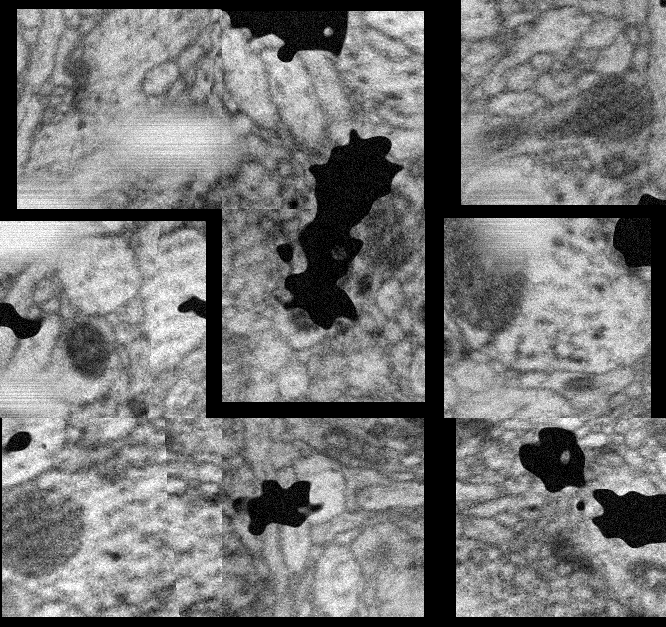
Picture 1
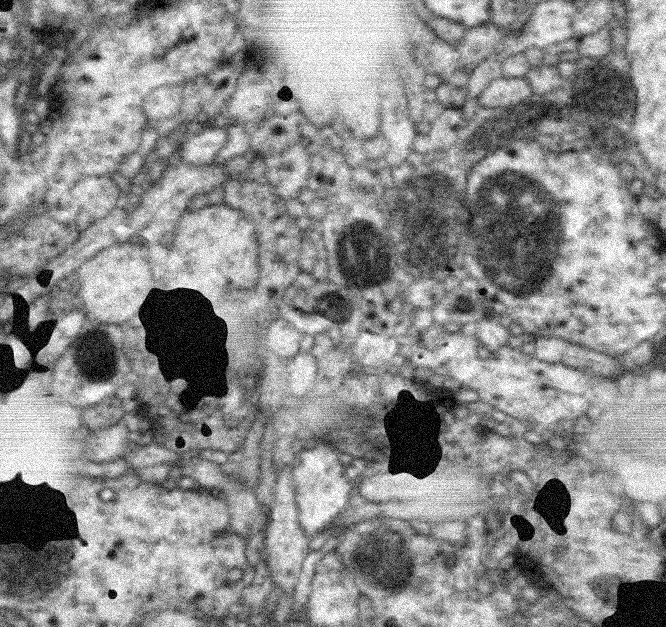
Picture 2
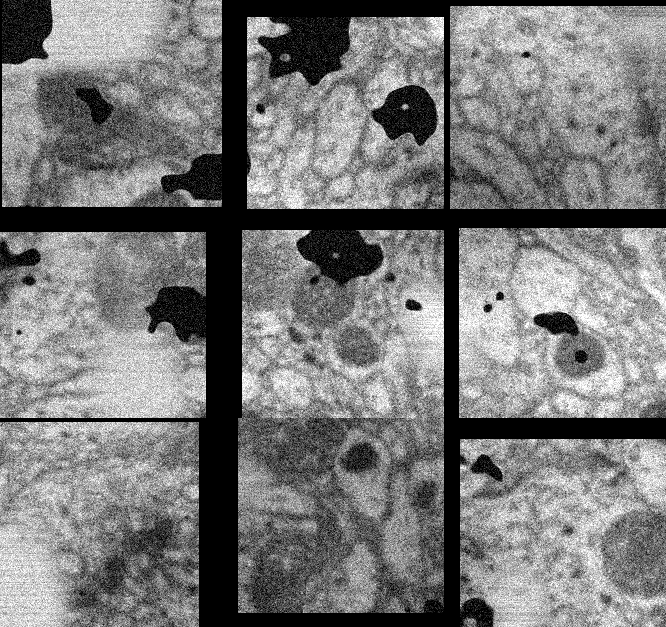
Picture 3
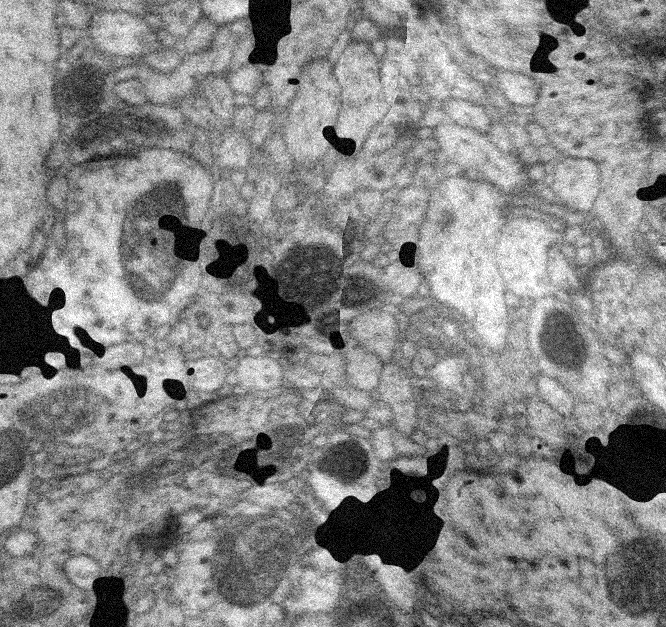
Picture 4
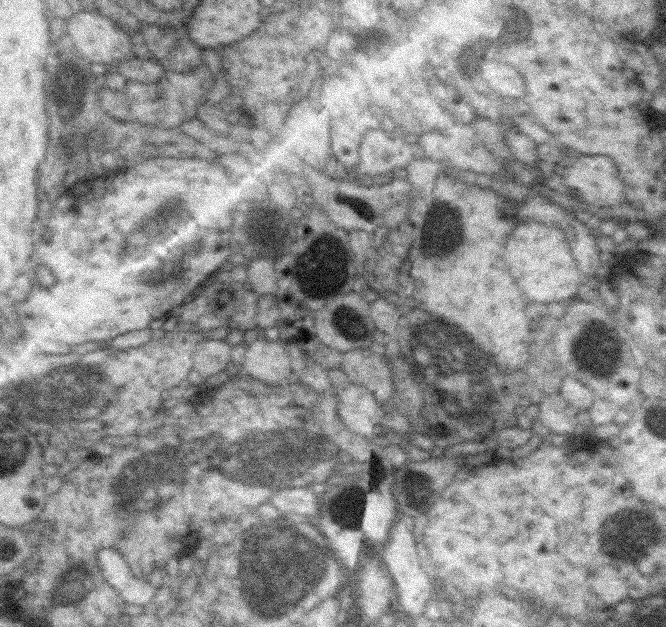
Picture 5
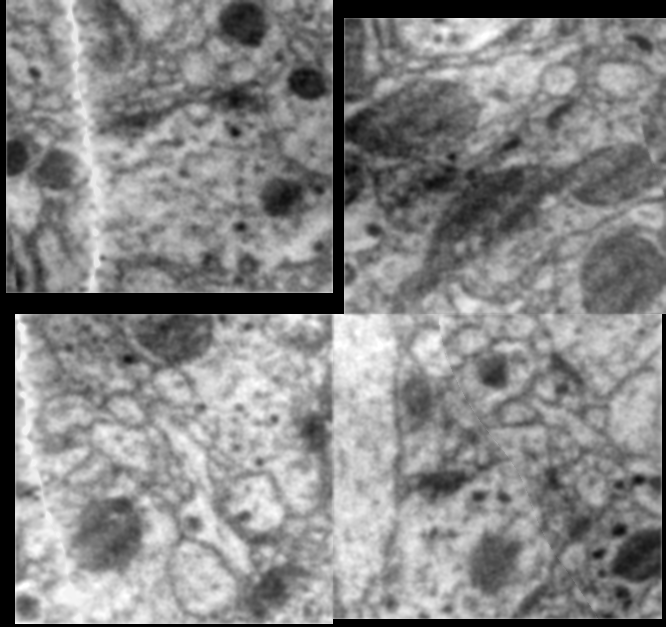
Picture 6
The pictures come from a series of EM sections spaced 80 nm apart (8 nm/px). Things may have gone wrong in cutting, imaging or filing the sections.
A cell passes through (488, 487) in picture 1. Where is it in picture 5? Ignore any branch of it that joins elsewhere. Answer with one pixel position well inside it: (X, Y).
(304, 501)

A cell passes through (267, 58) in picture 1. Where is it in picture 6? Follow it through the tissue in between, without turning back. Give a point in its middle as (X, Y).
(630, 427)

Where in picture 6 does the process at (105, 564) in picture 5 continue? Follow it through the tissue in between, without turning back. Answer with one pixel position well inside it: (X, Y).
(472, 308)

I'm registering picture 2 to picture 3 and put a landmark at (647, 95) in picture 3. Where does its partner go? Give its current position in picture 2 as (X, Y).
(42, 127)

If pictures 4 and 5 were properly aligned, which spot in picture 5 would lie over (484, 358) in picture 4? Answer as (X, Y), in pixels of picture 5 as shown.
(500, 369)

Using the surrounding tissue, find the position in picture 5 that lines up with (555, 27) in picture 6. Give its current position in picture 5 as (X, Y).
(211, 302)

